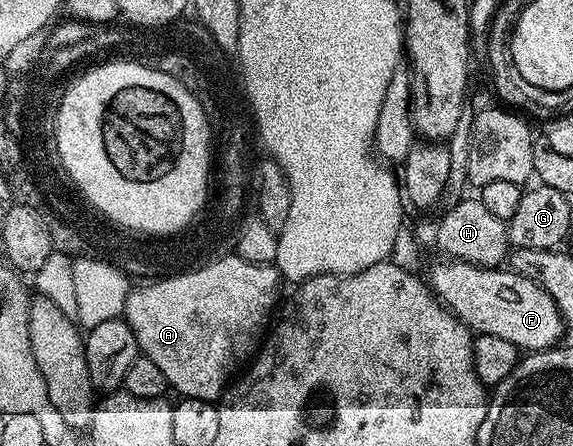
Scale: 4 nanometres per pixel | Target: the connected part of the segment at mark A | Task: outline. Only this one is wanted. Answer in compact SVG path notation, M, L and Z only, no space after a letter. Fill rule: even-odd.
M228 256L216 261L216 266L208 265L198 270L172 274L170 278L141 284L138 290L137 287L130 289L123 317L131 332L135 332L138 351L163 371L170 387L174 391L177 389L181 398L198 398L216 403L226 389L225 377L233 373L236 375L262 345L267 327L282 301L281 286L283 279L276 265L260 266L236 256Z

